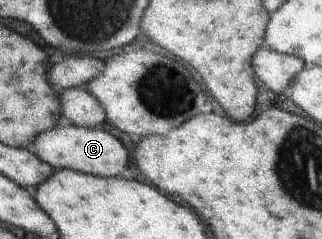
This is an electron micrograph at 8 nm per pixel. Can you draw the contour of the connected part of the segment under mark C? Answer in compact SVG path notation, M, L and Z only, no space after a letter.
M63 117L55 129L43 131L33 141L34 153L53 168L80 171L97 177L119 177L121 171L128 166L128 149L123 142L106 130L89 129L75 124L65 125Z

